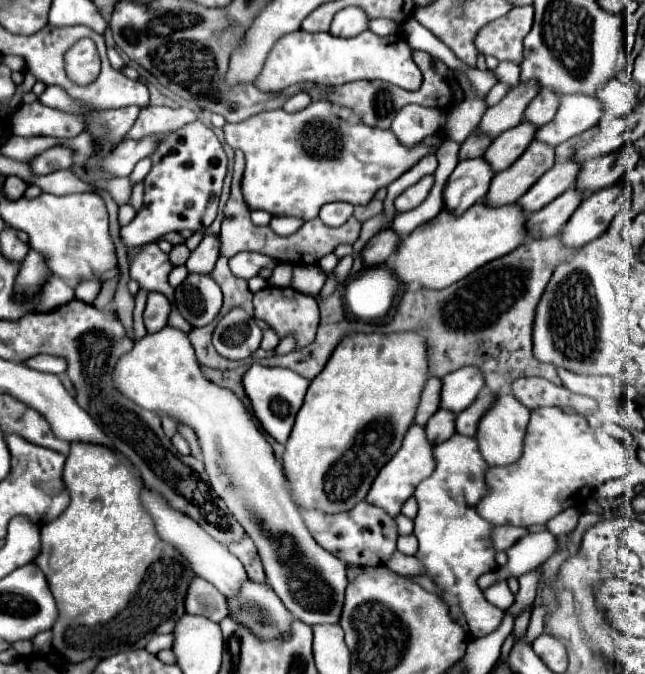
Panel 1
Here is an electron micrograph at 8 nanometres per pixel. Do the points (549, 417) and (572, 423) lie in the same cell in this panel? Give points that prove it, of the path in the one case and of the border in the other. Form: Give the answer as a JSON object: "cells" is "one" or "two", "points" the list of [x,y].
{"cells":"one","points":[[560,423]]}

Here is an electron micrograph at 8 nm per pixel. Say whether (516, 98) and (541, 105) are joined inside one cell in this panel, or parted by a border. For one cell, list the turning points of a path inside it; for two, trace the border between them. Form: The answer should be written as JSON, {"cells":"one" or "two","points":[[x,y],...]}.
{"cells":"two","points":[[523,121],[527,105],[530,105],[530,102],[540,93],[540,88]]}

